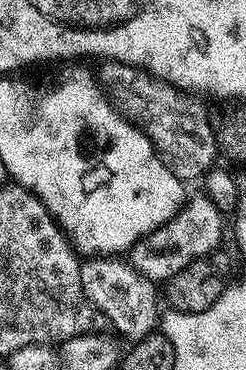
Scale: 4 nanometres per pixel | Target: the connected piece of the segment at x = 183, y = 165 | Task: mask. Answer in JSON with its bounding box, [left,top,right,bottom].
[97,60,217,184]

